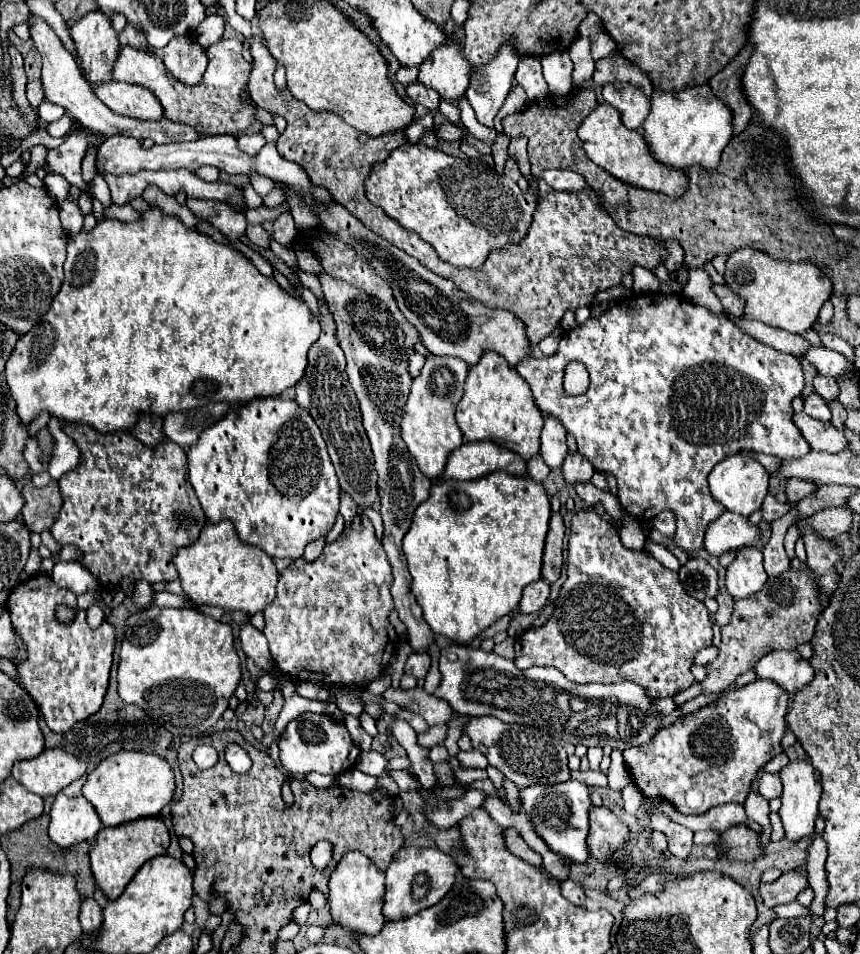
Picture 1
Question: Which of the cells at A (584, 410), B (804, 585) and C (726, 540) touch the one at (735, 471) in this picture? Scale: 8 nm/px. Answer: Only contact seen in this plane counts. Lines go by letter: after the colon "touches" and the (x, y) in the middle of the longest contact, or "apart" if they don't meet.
A: touches (707, 480)
B: apart
C: touches (737, 513)

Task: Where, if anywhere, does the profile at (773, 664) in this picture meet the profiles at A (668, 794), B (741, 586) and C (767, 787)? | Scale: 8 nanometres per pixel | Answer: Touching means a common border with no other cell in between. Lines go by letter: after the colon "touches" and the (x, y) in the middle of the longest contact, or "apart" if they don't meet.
A: touches (776, 684)
B: apart
C: apart

